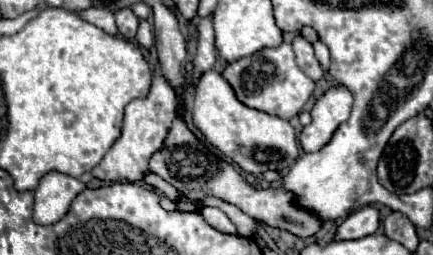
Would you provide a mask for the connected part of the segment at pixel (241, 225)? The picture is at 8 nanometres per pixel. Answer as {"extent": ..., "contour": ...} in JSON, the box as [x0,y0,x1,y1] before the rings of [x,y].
{"extent":[195,197,257,237],"contour":[[[203,197],[201,201],[195,201],[195,207],[197,209],[203,209],[203,207],[217,207],[217,209],[221,209],[233,221],[233,225],[237,227],[237,233],[241,237],[251,237],[253,231],[257,229],[257,221],[255,219],[251,219],[249,215],[245,215],[235,205],[231,205],[227,201],[221,201],[219,197]]]}

